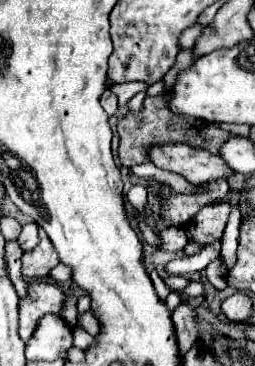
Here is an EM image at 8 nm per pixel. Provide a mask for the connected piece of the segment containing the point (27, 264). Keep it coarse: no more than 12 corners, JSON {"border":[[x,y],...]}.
{"border":[[39,228],[39,244],[21,258],[27,280],[47,278],[59,264],[57,252]]}

